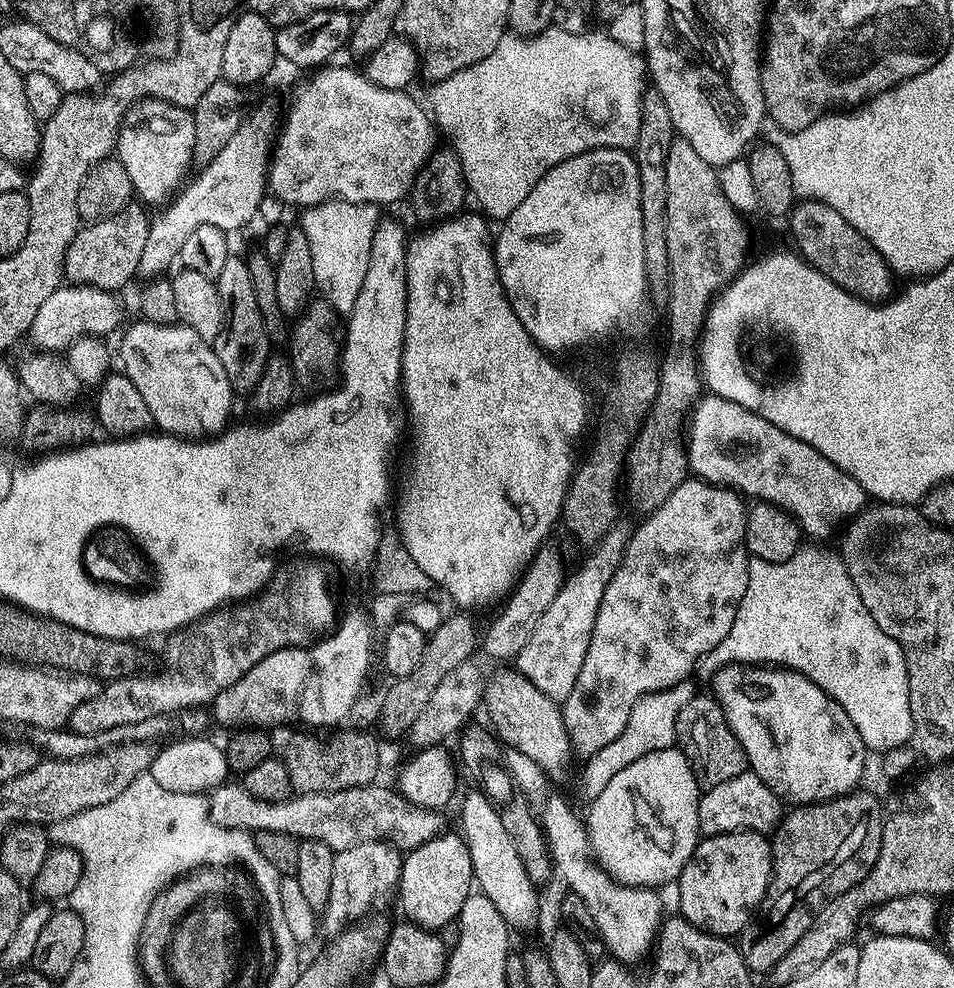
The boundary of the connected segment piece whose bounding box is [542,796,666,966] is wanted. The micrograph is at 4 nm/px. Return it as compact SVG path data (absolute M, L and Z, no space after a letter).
M552 796L544 804L543 833L554 863L557 877L564 879L565 889L578 894L590 906L594 922L604 940L607 955L625 966L633 966L649 951L653 951L658 933L666 919L661 893L654 888L631 888L608 875L595 859L590 858L590 832L585 821L572 813L572 808L560 796Z

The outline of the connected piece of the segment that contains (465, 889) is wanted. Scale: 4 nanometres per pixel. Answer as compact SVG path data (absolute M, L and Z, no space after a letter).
M441 834L428 840L426 843L409 851L402 860L402 879L398 885L400 892L400 904L411 923L417 924L420 928L439 930L447 924L453 923L459 917L466 898L473 895L474 877L472 874L472 859L468 849L467 839L463 835L447 836Z

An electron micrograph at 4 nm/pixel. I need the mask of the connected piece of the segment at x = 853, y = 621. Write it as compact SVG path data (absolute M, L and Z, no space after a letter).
M824 546L816 547L820 548L800 547L794 555L786 558L786 562L766 562L755 558L749 559L746 594L742 594L742 602L736 611L734 626L730 626L730 634L726 634L726 638L722 638L720 648L724 650L728 648L726 660L730 664L783 666L785 668L793 668L796 672L801 672L802 675L810 677L827 696L838 702L838 706L842 706L842 710L846 710L846 714L850 714L850 722L854 722L854 730L858 730L865 749L884 748L883 750L891 750L907 745L909 743L907 740L911 738L912 732L914 736L914 725L912 722L912 711L910 710L908 667L906 666L904 652L901 650L899 642L894 638L890 638L890 634L883 632L878 626L878 622L874 622L874 618L870 618L870 610L866 610L866 606L862 606L862 598L858 598L858 590L854 590L854 582L850 578L848 568L844 565L843 559L835 551L832 551L833 553L827 552Z

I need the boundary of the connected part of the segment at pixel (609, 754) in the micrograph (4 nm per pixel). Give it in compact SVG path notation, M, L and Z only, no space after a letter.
M691 679L678 682L661 692L651 692L646 694L630 710L630 722L626 722L626 730L610 742L610 746L602 746L587 759L584 768L584 796L585 801L591 802L602 790L606 790L606 785L610 783L610 778L618 774L618 770L626 770L630 762L638 762L646 754L654 750L666 750L676 744L676 727L678 726L678 714L682 714L682 706L690 702L690 698L698 695L698 688L692 685Z

